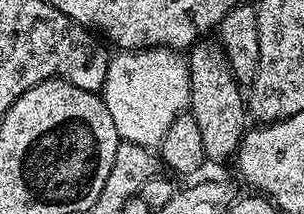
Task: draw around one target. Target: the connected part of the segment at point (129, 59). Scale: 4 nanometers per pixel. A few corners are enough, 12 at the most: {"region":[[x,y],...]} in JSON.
{"region":[[172,48],[110,55],[99,95],[124,143],[156,149],[189,106]]}

